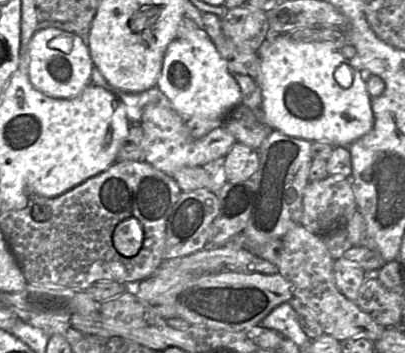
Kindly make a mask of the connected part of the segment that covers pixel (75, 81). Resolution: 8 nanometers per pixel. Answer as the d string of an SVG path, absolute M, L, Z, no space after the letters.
M58 28L37 29L29 43L29 80L42 93L61 99L76 97L91 82L94 64L88 46L78 35Z

